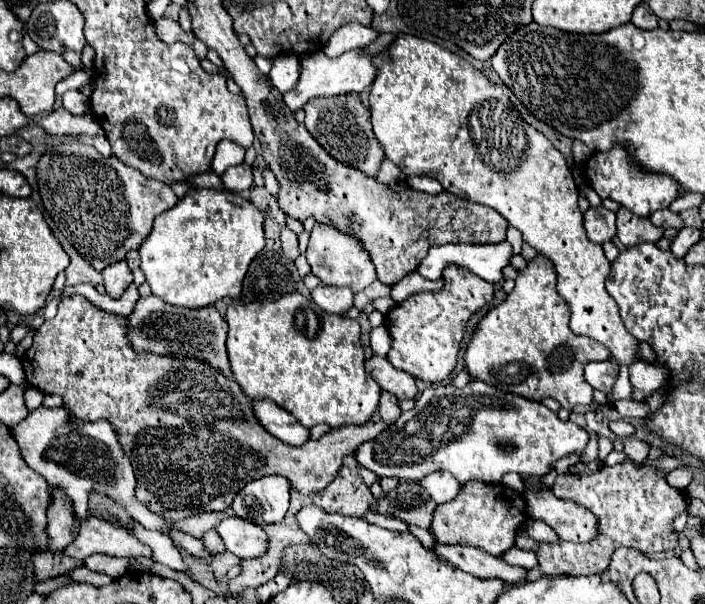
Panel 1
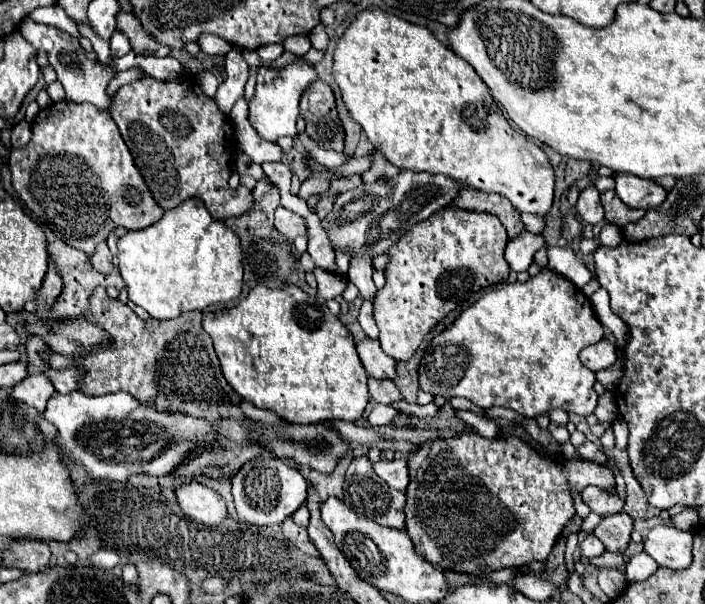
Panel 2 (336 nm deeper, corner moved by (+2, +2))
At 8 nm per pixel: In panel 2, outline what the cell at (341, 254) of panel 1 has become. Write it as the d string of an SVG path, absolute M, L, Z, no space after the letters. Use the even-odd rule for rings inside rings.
M402 169L394 179L378 179L374 183L368 185L360 185L356 189L344 191L344 195L338 195L334 201L334 209L332 213L328 213L326 221L322 223L322 227L328 231L330 241L334 245L334 249L344 249L344 247L352 247L354 257L352 257L352 269L348 269L348 279L360 289L364 299L372 299L376 295L376 285L372 283L372 263L370 259L374 255L382 255L390 243L394 243L400 235L404 235L404 231L408 227L412 227L418 221L428 219L430 215L434 215L436 211L444 209L446 205L450 205L458 195L460 195L460 183L456 183L456 179L446 177L446 175L432 175L432 173L416 173L416 171L406 171Z

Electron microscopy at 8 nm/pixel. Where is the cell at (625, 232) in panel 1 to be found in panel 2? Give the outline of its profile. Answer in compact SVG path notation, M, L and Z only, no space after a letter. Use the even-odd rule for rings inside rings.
M614 191L600 193L600 199L602 199L602 205L604 205L604 219L608 223L624 227L626 223L632 223L634 219L642 219L644 217L644 211L628 207L626 203L622 203L618 199L618 195Z

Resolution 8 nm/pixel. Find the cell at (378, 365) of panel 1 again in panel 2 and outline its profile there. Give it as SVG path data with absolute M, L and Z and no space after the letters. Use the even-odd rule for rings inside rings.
M362 339L356 343L358 355L362 359L362 365L370 377L376 379L394 379L396 377L396 361L388 357L380 343L374 339Z

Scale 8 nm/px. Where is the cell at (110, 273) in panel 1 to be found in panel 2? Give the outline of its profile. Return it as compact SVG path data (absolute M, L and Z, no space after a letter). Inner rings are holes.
M106 241L98 243L96 251L88 259L90 259L90 263L96 271L100 271L100 273L110 273L112 271L112 253L110 253Z

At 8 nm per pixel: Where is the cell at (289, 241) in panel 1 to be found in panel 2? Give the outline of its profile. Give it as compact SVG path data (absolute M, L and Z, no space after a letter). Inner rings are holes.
M278 207L278 209L276 209L274 227L276 227L282 235L286 235L286 237L290 237L290 239L294 239L294 237L298 237L298 235L304 235L304 233L308 231L306 219L300 217L298 213L292 213L290 209L284 209L284 207Z

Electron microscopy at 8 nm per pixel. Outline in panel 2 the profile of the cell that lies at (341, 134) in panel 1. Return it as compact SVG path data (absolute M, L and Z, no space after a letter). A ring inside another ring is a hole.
M316 79L300 97L300 115L306 121L306 133L324 149L342 151L344 131L336 113L330 85Z

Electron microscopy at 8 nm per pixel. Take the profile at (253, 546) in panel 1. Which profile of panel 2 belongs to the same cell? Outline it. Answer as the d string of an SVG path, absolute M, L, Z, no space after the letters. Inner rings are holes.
M198 481L180 485L178 489L174 489L174 493L176 493L176 501L178 501L182 513L208 527L220 525L220 521L224 521L224 517L228 513L224 499L214 489L198 483Z

